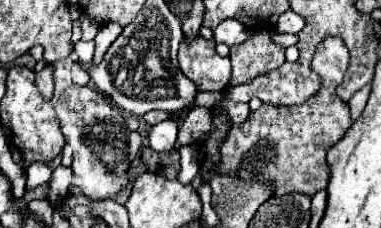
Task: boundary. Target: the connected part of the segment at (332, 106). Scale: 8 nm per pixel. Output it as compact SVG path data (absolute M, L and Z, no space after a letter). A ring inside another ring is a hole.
M326 38L316 48L312 62L312 70L322 76L322 90L306 102L294 106L276 108L270 104L262 104L254 114L250 114L244 124L234 124L220 148L222 160L218 164L218 170L236 174L246 182L274 180L276 196L288 192L314 196L318 190L324 190L326 178L330 178L326 154L330 146L334 146L354 124L348 104L342 102L334 92L344 78L348 60L348 50L340 38Z

